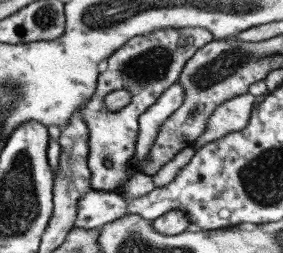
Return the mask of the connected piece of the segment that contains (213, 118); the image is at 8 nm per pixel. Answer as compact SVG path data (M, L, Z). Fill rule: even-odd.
M248 92L220 102L207 117L203 132L194 140L194 151L212 140L219 140L226 134L245 127L253 103L254 96Z

